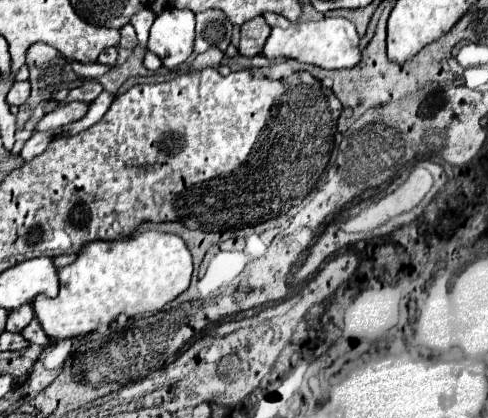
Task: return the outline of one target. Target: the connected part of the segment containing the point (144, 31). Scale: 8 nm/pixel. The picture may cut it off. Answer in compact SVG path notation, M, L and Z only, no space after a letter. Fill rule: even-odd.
M146 7L146 9L138 11L138 13L136 13L136 15L130 19L130 25L132 25L132 27L136 29L136 33L138 33L140 47L147 46L148 31L150 31L150 27L152 27L154 19L156 19L156 13L154 13L150 7Z

